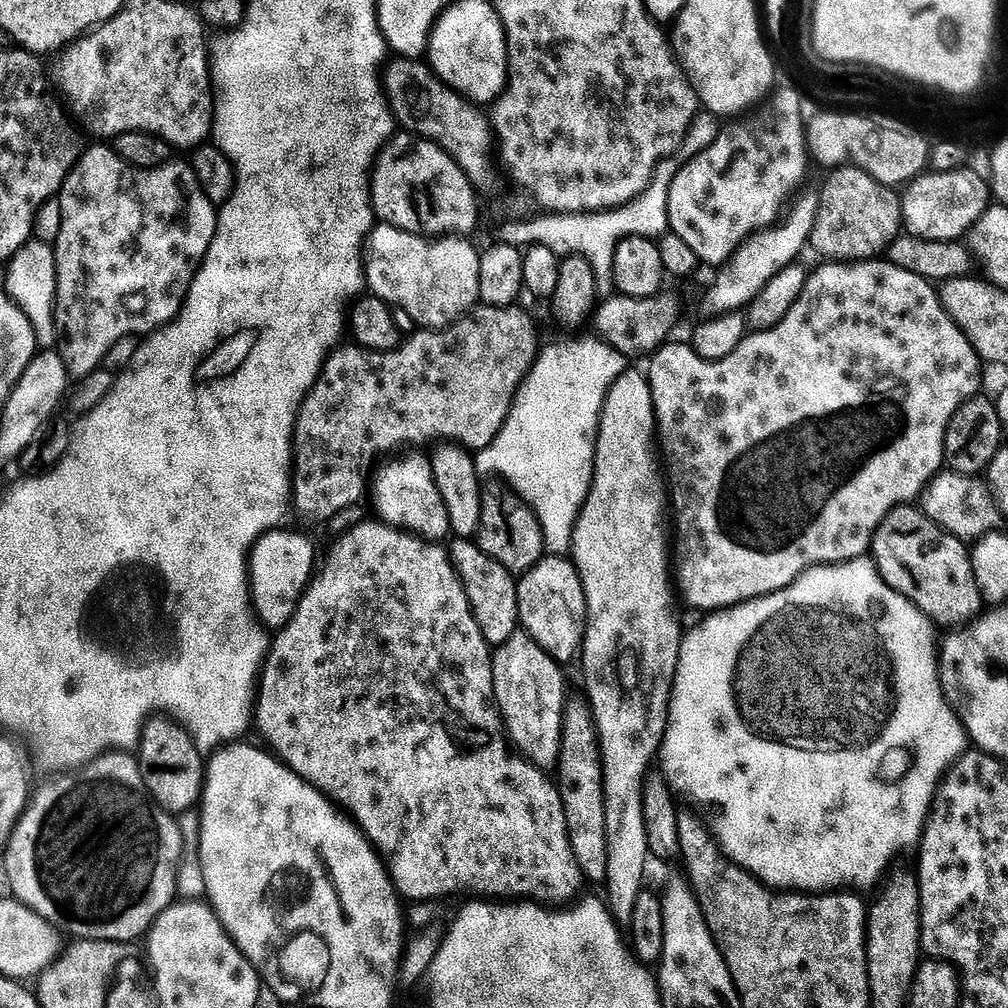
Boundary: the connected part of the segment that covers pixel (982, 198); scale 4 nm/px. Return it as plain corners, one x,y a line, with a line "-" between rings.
969,170
940,173
929,171
917,176
907,185
902,196
904,209
903,227
907,235
916,236
919,240
938,240
956,242
967,237
973,226
982,219
990,207
990,184
976,172

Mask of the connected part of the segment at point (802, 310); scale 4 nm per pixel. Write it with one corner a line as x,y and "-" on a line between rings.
873,258
870,260
861,260
859,262
824,262
821,268
809,275
806,286
794,302
790,314
778,322
768,332
752,332
745,335
743,342
730,354
721,360
704,360
695,350
692,349
691,343
675,344
669,342
664,347
658,349
651,357
652,365
646,368
646,375
650,382
650,390
654,398
654,410
656,411
656,435
658,437
658,448
662,453
662,464
666,469
666,487
670,493
670,512
676,515
676,532
674,528
674,580
678,585
678,592
684,595
684,600
688,603
687,607
692,610
699,610
704,614
711,614
717,610
733,608
735,604
745,604
747,600
756,600
759,596
769,596
772,592
782,590
790,586
803,572
810,568
816,567
817,564
844,564
848,560
861,559
871,549
872,538
876,535
880,524
890,515
894,509
901,506
908,506
913,503
912,500
921,495
924,489
928,487
928,481
945,467
944,459
944,439
948,433
950,422
958,409
972,399
981,391
980,388
980,367
982,361
977,354
976,348
966,338
952,315
945,310
944,303
940,300
940,293
934,287
933,281
924,280
916,272
906,270
902,266
893,264
887,258

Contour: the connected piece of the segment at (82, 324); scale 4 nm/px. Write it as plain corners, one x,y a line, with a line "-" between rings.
88,146
85,147
80,161
76,163
76,171
68,175
64,187
58,193
58,199
62,206
62,230
54,245
56,250
56,326
62,337
64,363
68,365
69,373
73,377
83,378
95,372
105,363
104,359
107,358
108,351
115,344
122,343
127,336
132,336
135,332
151,334
175,320
180,314
180,307
184,305
184,300
188,297
188,291
194,282
196,272
200,269
200,264
206,258
212,245
212,239
216,233
218,208
217,205
210,202
210,198
202,190
191,163
176,163
169,162
160,168
143,170
130,168
111,147
92,148
92,146

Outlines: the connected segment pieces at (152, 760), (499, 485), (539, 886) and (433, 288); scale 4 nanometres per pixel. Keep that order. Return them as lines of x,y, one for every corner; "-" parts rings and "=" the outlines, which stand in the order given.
152,718
144,725
138,745
140,773
152,799
166,812
183,814
193,811
204,795
206,756
181,724
171,718
=
499,478
489,480
492,481
489,484
487,481
480,489
482,494
482,514
478,529
480,548
487,556
494,558
503,568
507,568
513,574
529,572
546,555
539,518
525,504
524,499
508,487
505,481
=
383,522
375,523
354,525
333,546
324,570
319,571
304,591
292,621
279,629
277,640
275,637
271,641
258,680
254,724
268,739
267,747
293,772
324,793
345,813
352,812
348,814
386,861
396,891
405,901
436,900
439,896
452,896
455,892
473,892
472,896
476,898
499,898
504,902
571,905
581,895
580,887
586,884
586,877
570,846
560,789
545,769
537,768
531,760
525,760
510,747
503,719
492,695
493,649
478,626
449,549
443,543
422,540
=
383,222
369,232
364,275
371,295
401,308
424,330
443,330
468,315
480,298
480,257
468,238
429,238

